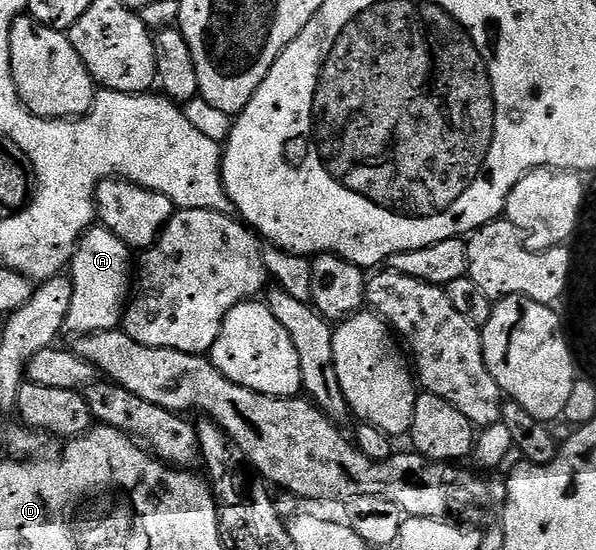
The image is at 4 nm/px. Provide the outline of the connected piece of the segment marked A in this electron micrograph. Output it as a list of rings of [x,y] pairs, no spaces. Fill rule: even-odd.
[[[94,226],[81,237],[71,261],[71,310],[67,310],[64,331],[72,334],[120,329],[131,296],[131,249],[110,228]]]

